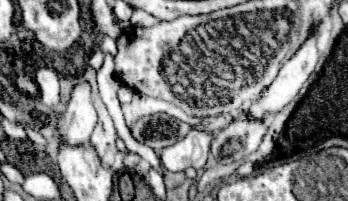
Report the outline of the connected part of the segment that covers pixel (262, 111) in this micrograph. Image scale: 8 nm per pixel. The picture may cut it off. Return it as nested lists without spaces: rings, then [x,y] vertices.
[[[308,36],[304,42],[304,48],[296,52],[292,60],[288,60],[274,82],[260,94],[260,98],[252,100],[248,106],[248,116],[252,120],[264,120],[268,114],[280,112],[288,102],[294,100],[294,96],[300,92],[308,76],[312,74],[316,60],[318,60],[318,50],[316,50],[318,36]]]

